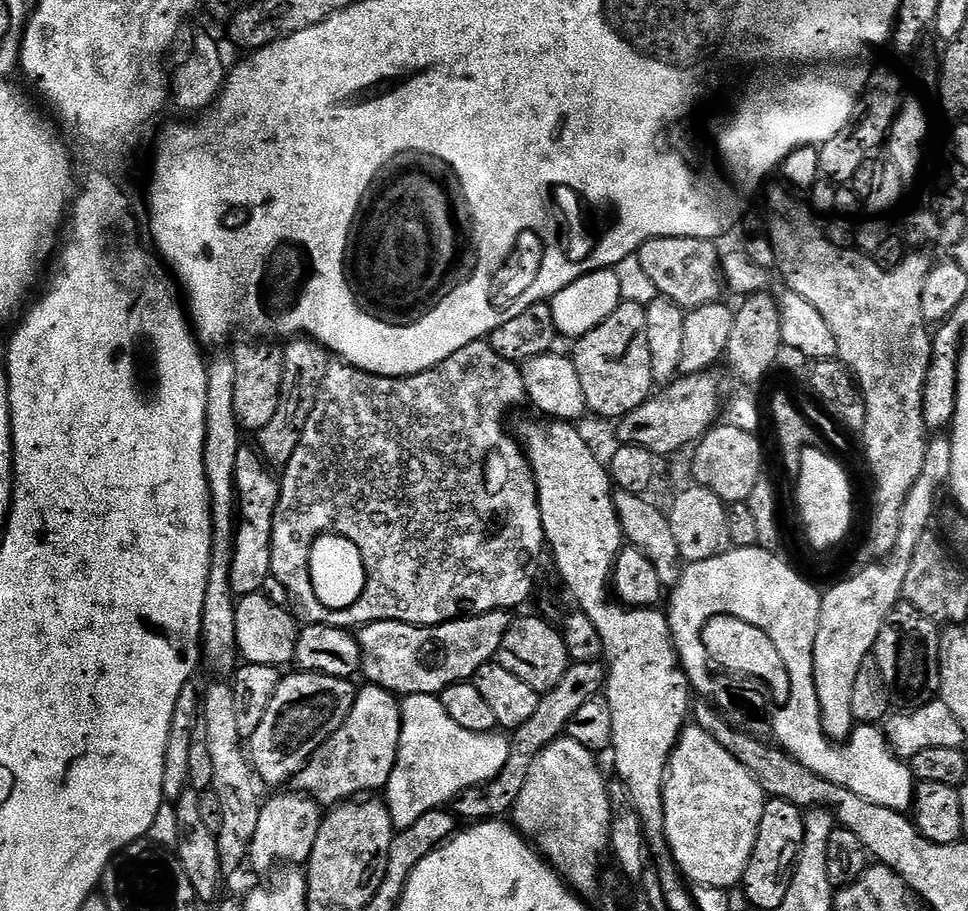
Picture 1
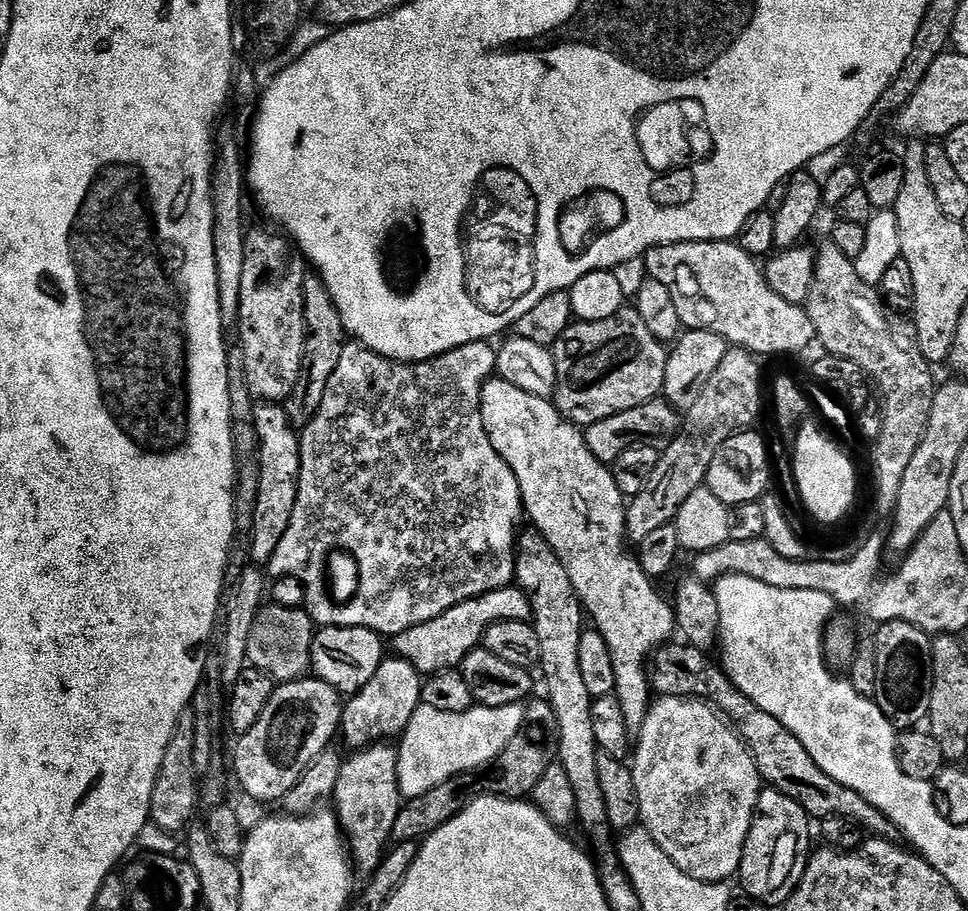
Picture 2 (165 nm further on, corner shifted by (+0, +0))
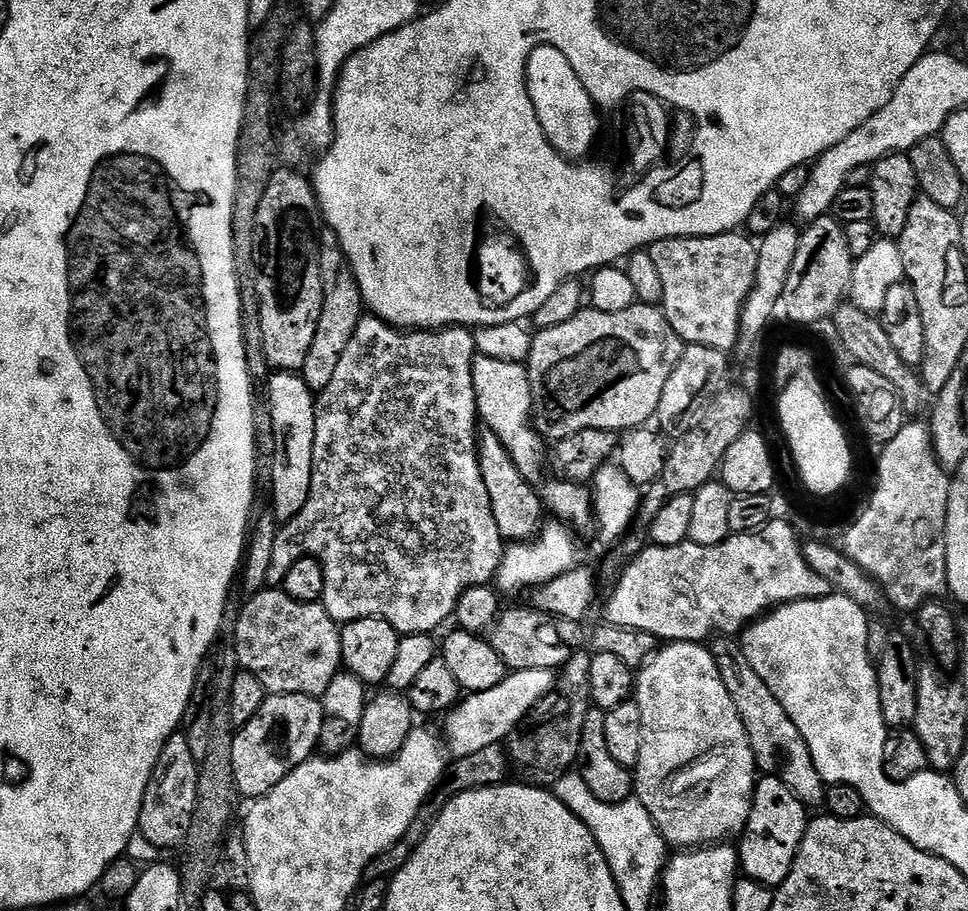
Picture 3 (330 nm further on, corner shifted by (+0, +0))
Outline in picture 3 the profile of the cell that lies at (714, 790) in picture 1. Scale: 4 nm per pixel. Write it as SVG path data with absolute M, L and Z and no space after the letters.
M685 640L657 647L635 677L634 699L642 710L642 750L634 769L634 796L648 808L660 835L669 845L677 844L677 849L692 850L743 833L752 812L758 769L742 718L734 710L711 647Z

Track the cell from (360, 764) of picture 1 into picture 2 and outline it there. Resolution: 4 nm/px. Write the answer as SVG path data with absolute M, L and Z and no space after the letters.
M389 655L378 666L378 670L374 670L374 678L370 678L370 682L366 682L366 686L362 686L362 690L353 692L347 697L340 714L339 735L342 740L344 736L345 742L349 744L349 749L352 750L366 748L370 744L395 741L403 736L410 718L414 718L414 710L418 710L418 706L422 702L420 695L423 689L422 673L400 656Z

